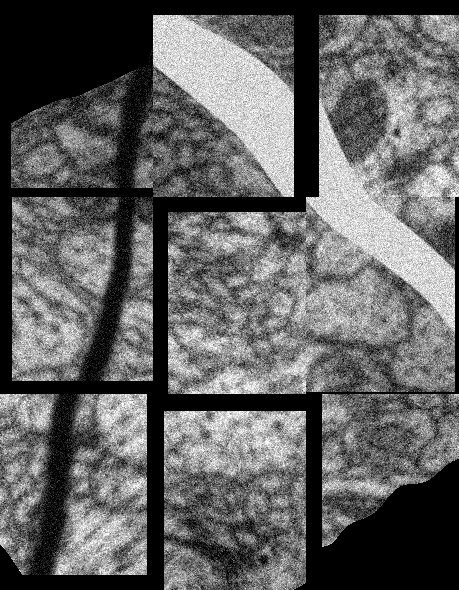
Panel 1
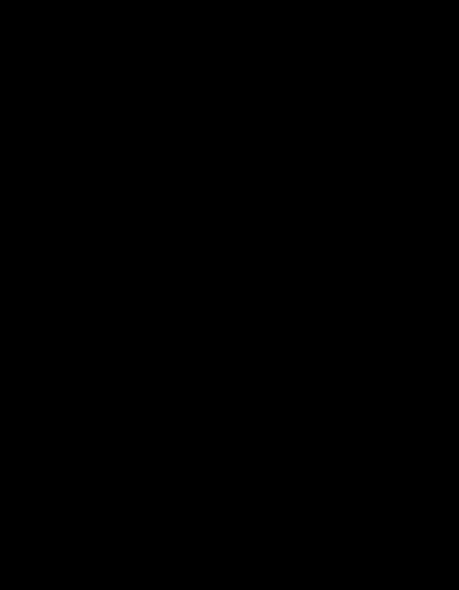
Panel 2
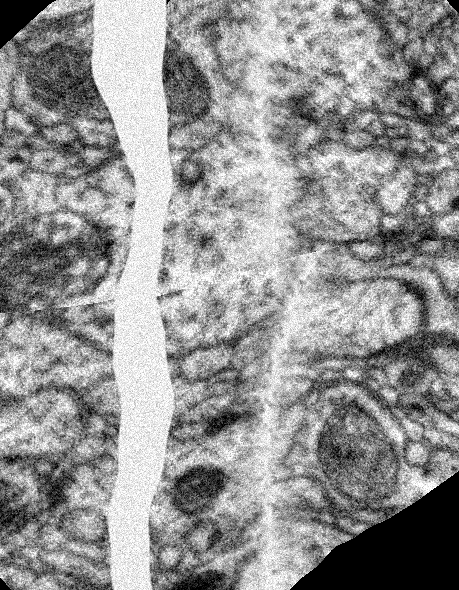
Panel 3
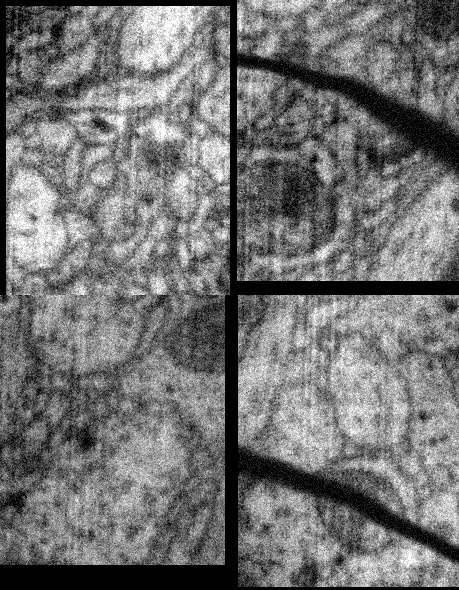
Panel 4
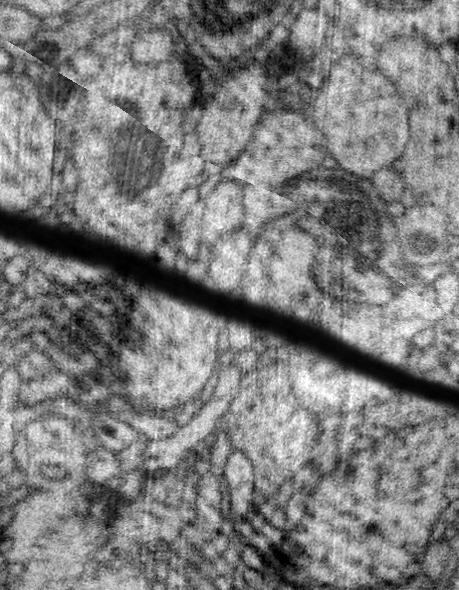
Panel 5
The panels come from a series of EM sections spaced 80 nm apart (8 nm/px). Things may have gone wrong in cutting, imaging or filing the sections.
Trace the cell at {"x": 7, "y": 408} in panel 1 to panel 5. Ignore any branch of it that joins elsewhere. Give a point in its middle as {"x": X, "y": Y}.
{"x": 209, "y": 514}

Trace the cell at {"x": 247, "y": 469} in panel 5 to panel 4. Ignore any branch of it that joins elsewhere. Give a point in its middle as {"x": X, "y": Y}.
{"x": 216, "y": 153}

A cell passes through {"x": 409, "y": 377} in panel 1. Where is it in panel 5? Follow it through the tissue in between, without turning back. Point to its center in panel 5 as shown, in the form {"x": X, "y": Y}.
{"x": 367, "y": 125}

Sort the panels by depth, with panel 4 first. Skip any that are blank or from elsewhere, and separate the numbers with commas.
4, 3, 5, 1

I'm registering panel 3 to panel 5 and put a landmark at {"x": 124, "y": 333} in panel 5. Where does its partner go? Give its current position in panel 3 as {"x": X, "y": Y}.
{"x": 385, "y": 352}

